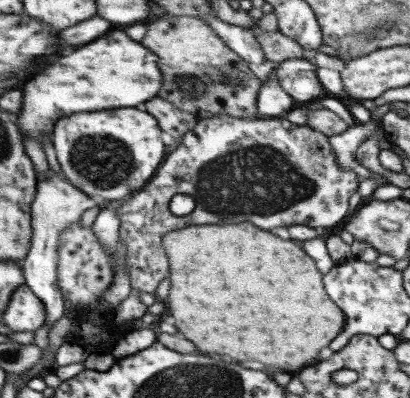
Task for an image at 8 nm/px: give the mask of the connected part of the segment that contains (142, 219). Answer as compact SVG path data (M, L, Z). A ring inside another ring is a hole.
M224 114L197 120L194 127L184 133L175 149L163 157L154 175L116 210L120 222L119 238L126 250L124 270L128 274L130 287L139 293L154 294L158 283L168 277L168 263L161 247L161 237L173 229L202 223L218 225L240 221L248 221L260 229L288 225L329 227L348 217L348 197L357 189L359 181L353 171L340 169L327 137L307 125L296 125L282 117L262 120L260 117L235 118ZM177 193L194 199L192 213L181 218L175 218L168 211L168 201Z

